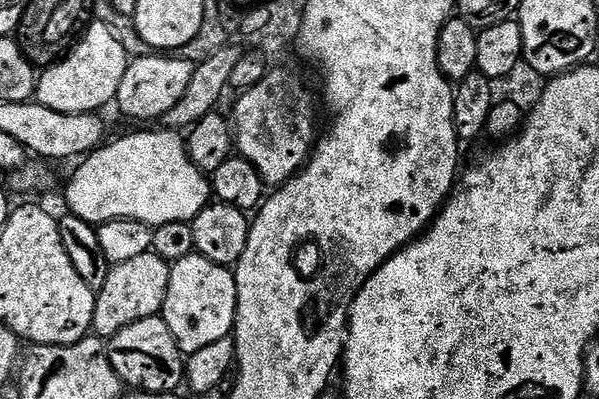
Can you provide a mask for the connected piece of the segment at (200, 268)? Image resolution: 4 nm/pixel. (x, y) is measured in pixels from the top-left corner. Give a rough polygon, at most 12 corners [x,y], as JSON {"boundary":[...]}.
{"boundary":[[200,254],[169,268],[159,315],[195,354],[228,337],[237,282]]}

